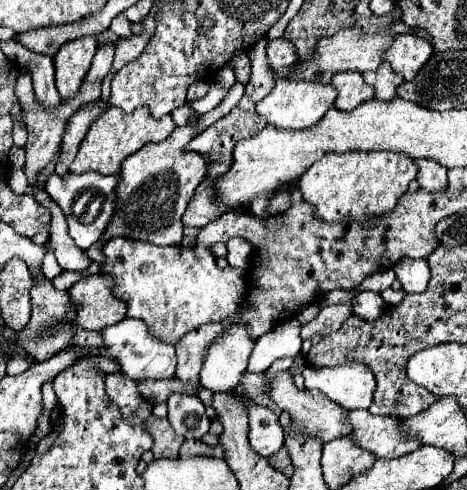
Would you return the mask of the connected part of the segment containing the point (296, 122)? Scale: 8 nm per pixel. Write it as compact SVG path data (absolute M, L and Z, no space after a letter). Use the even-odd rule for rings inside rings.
M279 78L271 94L267 94L263 100L257 102L257 112L267 120L269 126L283 128L283 130L305 130L315 126L325 112L335 104L335 88L331 84L313 84L313 82L303 82L303 80L287 80Z

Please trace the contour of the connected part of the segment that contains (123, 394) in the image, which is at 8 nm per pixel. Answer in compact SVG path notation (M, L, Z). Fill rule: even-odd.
M119 372L105 376L105 392L119 406L123 418L135 414L139 404L145 400L137 390L137 382L129 380L127 376L121 376Z

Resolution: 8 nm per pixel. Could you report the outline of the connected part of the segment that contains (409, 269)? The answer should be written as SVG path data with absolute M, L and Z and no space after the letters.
M403 258L393 266L397 280L403 284L405 292L423 292L429 282L429 266L427 260L413 260Z

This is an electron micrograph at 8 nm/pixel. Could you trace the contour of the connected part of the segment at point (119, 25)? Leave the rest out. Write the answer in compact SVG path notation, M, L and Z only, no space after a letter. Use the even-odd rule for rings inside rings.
M119 14L119 16L115 16L115 20L111 22L111 30L119 36L119 38L129 38L131 36L131 28L129 28L131 24L127 22L127 18L125 18L125 14Z

